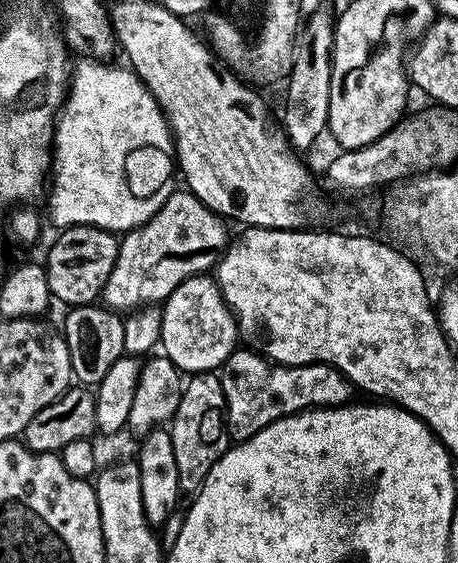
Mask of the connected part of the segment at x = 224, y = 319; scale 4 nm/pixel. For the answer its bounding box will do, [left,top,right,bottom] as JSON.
[160,274,239,373]

